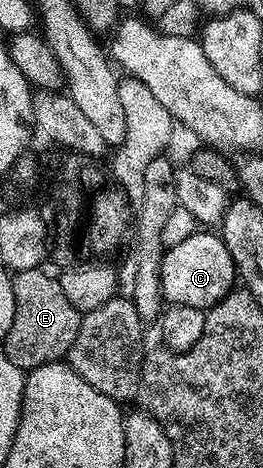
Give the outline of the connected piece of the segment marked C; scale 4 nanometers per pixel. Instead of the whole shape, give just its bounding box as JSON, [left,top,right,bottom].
[158,232,236,311]

